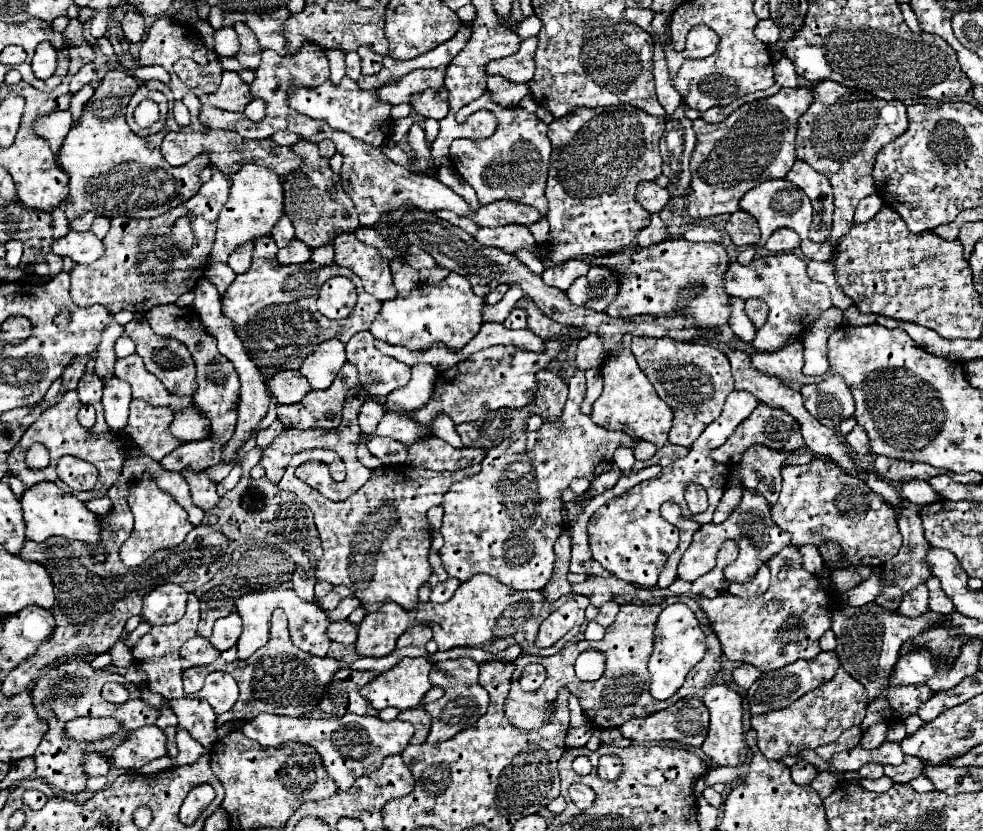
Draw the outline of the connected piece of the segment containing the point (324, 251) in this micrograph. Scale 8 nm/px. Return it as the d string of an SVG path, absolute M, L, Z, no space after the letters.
M333 242L331 244L325 244L323 248L315 248L311 260L317 262L317 264L321 264L321 266L331 264L333 262Z

